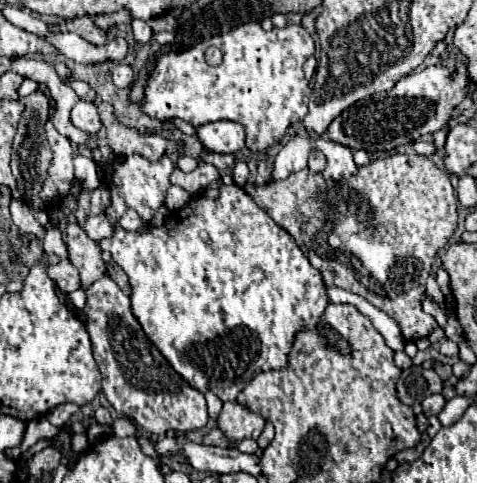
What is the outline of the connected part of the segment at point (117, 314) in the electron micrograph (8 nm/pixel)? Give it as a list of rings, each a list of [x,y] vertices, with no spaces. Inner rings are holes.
[[[104,274],[100,280],[96,280],[86,290],[86,296],[88,296],[88,302],[82,310],[84,320],[86,320],[86,330],[92,340],[94,360],[102,374],[102,392],[108,398],[108,402],[112,404],[112,408],[116,412],[120,412],[122,416],[134,420],[134,424],[138,424],[140,428],[144,428],[146,432],[152,432],[152,434],[160,434],[158,418],[164,420],[164,430],[174,430],[178,434],[188,434],[188,432],[204,428],[208,422],[204,394],[198,392],[188,382],[184,382],[182,376],[178,376],[178,372],[174,372],[174,368],[168,364],[168,360],[158,352],[158,348],[146,338],[142,326],[138,324],[138,320],[134,318],[134,314],[130,310],[130,298],[116,286],[116,282],[108,274]]]

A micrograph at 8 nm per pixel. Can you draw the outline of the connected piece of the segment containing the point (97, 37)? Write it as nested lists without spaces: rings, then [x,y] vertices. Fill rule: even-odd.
[[[84,16],[84,18],[78,18],[74,22],[62,22],[62,24],[54,24],[50,26],[54,32],[64,32],[64,30],[76,30],[76,34],[80,34],[82,38],[86,38],[88,42],[92,44],[104,44],[106,40],[106,32],[102,32],[100,28],[94,26],[92,18],[90,16]]]

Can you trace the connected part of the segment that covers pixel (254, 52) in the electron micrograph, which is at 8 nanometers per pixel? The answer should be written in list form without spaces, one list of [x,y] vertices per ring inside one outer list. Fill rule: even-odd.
[[[246,22],[226,34],[218,34],[212,36],[210,40],[202,40],[188,50],[172,50],[168,54],[162,54],[148,78],[142,112],[162,122],[170,118],[180,118],[196,128],[216,120],[238,122],[246,130],[246,146],[252,152],[266,150],[268,146],[276,144],[282,138],[282,134],[290,124],[296,124],[308,114],[308,98],[312,90],[302,72],[302,64],[306,62],[306,58],[314,54],[314,50],[316,50],[314,40],[302,24],[288,24],[282,30],[278,28],[264,30],[258,22]],[[208,46],[220,48],[222,64],[210,66],[204,60],[204,52]]]

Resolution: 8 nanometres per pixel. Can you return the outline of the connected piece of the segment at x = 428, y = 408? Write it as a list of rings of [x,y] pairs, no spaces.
[[[434,394],[434,396],[428,396],[422,400],[422,408],[424,408],[424,414],[430,416],[430,414],[440,414],[442,408],[444,408],[446,400],[442,394]]]

